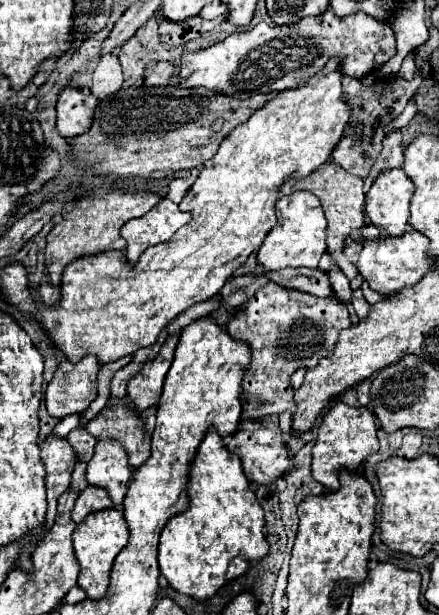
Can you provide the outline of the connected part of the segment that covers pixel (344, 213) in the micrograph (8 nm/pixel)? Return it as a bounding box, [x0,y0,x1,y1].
[282,163,368,280]

